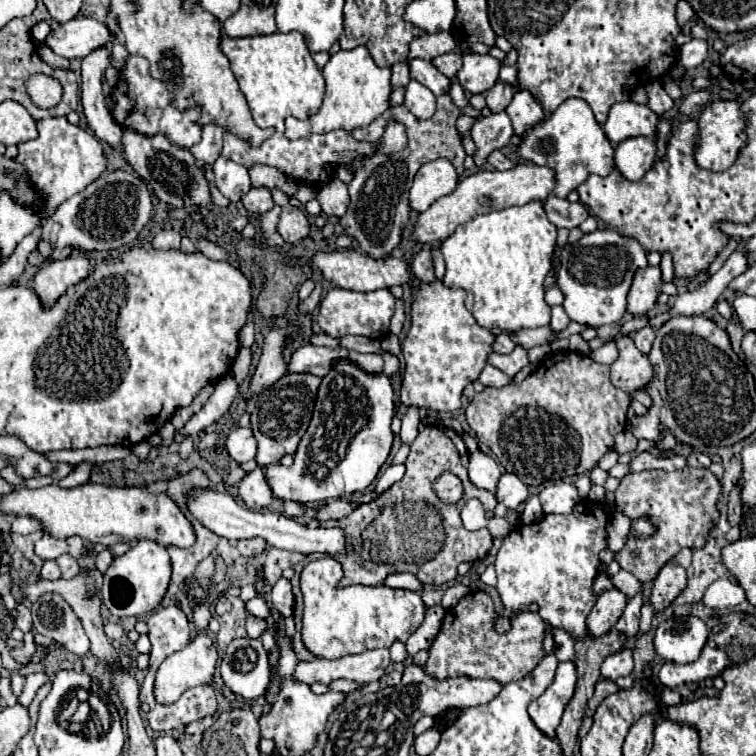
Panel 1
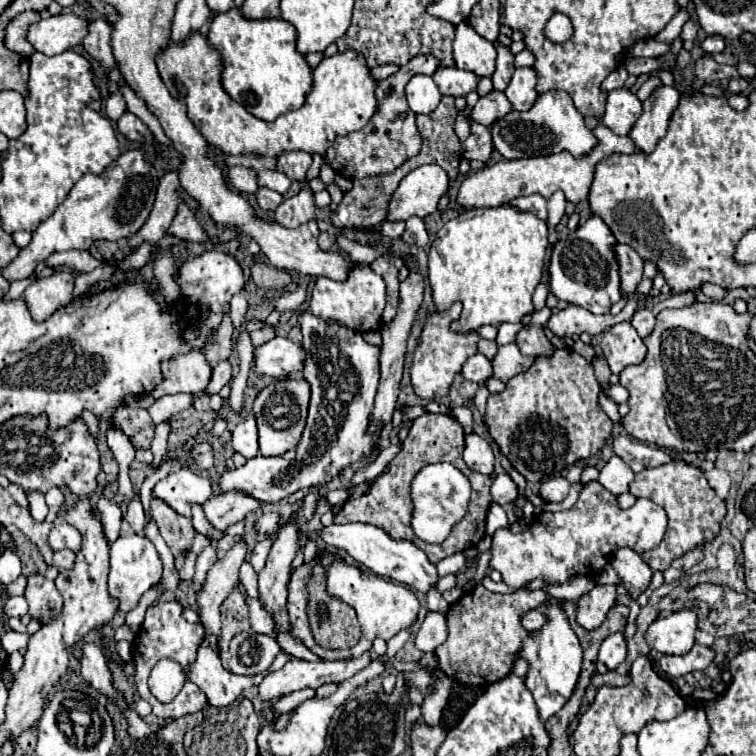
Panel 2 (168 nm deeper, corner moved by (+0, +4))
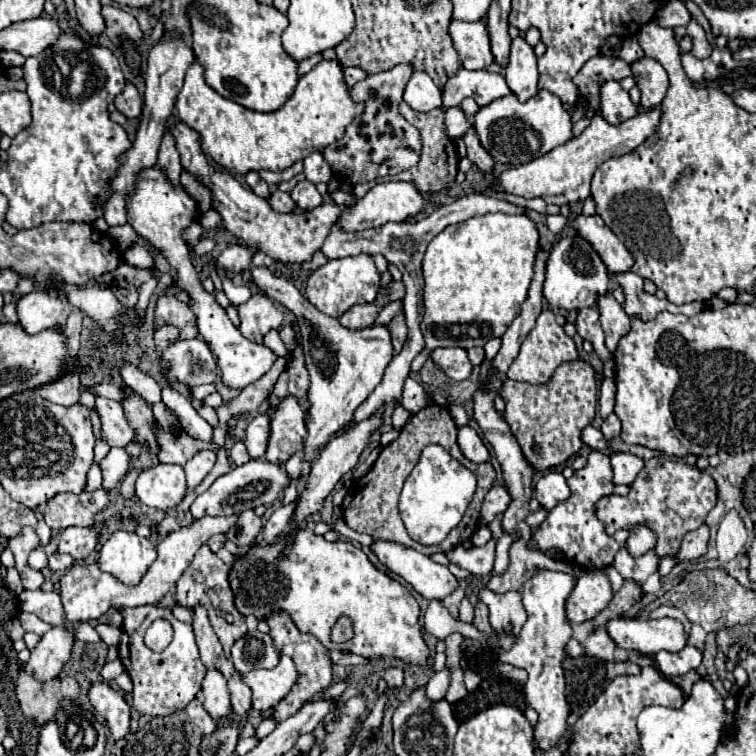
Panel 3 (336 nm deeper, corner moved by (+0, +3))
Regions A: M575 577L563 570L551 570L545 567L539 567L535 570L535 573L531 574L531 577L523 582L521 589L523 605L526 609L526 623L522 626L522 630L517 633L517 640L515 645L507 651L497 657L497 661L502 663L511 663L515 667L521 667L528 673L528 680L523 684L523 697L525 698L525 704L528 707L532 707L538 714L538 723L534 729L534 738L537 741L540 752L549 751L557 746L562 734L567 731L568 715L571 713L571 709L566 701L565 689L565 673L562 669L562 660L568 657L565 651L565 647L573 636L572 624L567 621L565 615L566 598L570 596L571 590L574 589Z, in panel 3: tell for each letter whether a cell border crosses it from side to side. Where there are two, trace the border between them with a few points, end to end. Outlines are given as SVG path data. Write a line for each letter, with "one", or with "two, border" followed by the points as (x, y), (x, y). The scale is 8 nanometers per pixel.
A: one

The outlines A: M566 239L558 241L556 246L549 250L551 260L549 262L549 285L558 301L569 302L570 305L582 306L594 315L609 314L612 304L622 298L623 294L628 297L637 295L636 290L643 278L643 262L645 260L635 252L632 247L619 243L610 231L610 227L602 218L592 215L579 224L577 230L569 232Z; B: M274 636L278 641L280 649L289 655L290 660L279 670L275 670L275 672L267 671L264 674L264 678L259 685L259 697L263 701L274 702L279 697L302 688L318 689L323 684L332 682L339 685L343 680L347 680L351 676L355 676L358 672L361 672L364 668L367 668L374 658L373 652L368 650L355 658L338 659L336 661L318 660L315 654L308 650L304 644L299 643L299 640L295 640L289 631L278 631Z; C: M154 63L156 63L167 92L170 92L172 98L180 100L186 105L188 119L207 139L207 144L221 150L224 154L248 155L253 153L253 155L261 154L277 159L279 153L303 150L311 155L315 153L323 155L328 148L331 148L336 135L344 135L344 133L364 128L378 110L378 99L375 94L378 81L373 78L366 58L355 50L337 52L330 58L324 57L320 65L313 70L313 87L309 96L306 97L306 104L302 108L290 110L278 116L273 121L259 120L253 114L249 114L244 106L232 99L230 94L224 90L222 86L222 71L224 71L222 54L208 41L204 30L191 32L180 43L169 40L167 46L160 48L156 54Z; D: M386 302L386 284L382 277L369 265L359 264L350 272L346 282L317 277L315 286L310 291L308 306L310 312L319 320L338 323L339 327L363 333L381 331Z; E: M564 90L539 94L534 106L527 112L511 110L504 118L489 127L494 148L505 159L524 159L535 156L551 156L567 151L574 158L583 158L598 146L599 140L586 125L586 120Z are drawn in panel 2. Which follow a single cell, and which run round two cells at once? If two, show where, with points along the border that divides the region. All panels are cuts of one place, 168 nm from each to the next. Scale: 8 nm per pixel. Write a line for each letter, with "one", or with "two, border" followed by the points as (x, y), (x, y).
A: two, border (618, 242), (614, 246), (613, 251), (619, 264), (619, 279), (623, 293)
B: two, border (290, 657), (306, 660), (317, 659)
C: one
D: one
E: one

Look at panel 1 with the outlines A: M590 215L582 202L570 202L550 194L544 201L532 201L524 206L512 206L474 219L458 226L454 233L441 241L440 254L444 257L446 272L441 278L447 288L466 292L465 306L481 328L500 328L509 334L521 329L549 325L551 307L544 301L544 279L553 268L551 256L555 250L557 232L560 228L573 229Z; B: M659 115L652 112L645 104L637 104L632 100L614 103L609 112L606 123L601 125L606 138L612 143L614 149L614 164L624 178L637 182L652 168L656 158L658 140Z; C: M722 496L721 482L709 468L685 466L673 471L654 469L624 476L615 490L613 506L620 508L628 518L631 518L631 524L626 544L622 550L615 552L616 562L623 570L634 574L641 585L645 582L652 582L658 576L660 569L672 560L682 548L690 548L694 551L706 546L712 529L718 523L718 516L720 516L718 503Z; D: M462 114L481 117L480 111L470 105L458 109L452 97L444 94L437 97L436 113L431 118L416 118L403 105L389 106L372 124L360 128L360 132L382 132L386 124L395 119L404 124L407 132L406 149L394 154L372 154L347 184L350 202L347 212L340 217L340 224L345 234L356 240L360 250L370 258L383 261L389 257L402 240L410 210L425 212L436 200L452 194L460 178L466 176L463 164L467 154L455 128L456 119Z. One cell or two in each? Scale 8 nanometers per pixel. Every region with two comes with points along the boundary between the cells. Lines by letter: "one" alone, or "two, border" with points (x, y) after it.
A: two, border (543, 201), (545, 215), (559, 228)
B: two, border (656, 130), (652, 137), (635, 135), (624, 139), (615, 147)
C: two, border (631, 519), (646, 514), (656, 530), (652, 535), (646, 537), (628, 536)
D: two, border (460, 177), (443, 157), (427, 161), (413, 176), (406, 195), (411, 209)

